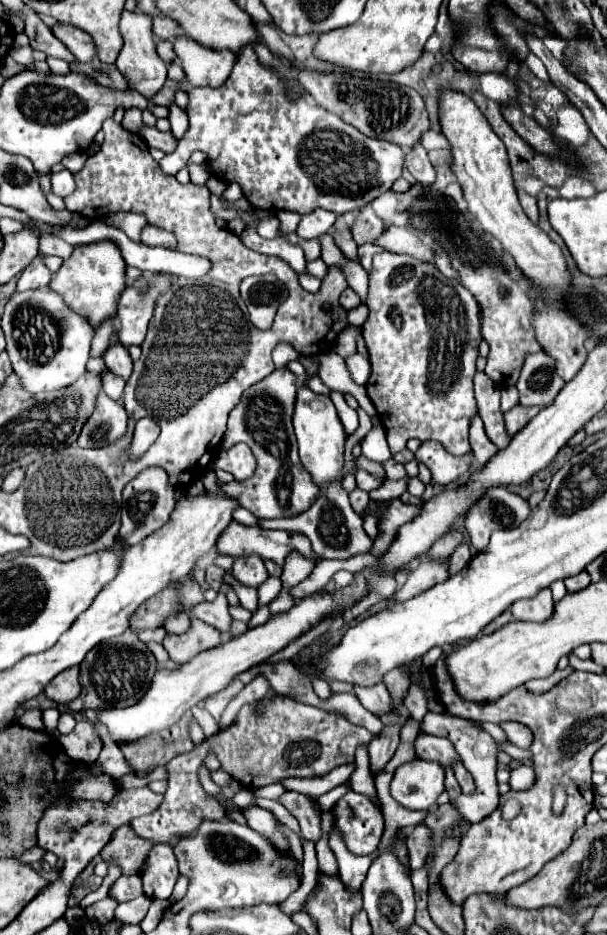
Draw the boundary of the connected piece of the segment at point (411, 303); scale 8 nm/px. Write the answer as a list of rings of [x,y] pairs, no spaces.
[[[383,251],[373,257],[367,307],[369,317],[361,329],[367,349],[371,351],[371,379],[365,387],[367,395],[371,391],[371,401],[387,431],[391,455],[403,451],[411,437],[419,441],[437,441],[451,455],[471,453],[469,421],[471,415],[477,413],[473,375],[481,343],[479,305],[475,303],[475,297],[463,285],[441,275],[433,263],[403,253]]]

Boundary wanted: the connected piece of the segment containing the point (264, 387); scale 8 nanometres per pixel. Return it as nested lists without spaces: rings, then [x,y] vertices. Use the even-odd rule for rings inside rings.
[[[285,367],[275,369],[267,379],[251,387],[233,409],[233,445],[247,443],[257,459],[257,469],[251,479],[229,483],[227,493],[257,517],[295,517],[311,507],[319,491],[297,455],[297,441],[291,425],[295,393],[297,377]]]

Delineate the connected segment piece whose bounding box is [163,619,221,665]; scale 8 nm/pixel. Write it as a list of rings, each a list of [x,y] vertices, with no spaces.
[[[191,619],[191,627],[187,633],[183,635],[167,633],[167,637],[163,639],[163,647],[167,649],[169,657],[179,665],[187,663],[205,649],[217,647],[219,643],[221,643],[221,633],[199,619]]]

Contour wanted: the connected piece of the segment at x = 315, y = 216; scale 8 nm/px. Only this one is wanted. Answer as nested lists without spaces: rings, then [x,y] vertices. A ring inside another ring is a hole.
[[[323,209],[313,211],[311,215],[303,215],[303,217],[301,217],[301,223],[299,223],[299,227],[297,227],[295,233],[297,233],[301,239],[317,239],[317,237],[321,237],[323,233],[327,233],[329,227],[333,227],[335,217],[337,217],[337,215],[331,213],[331,211],[323,211]]]

